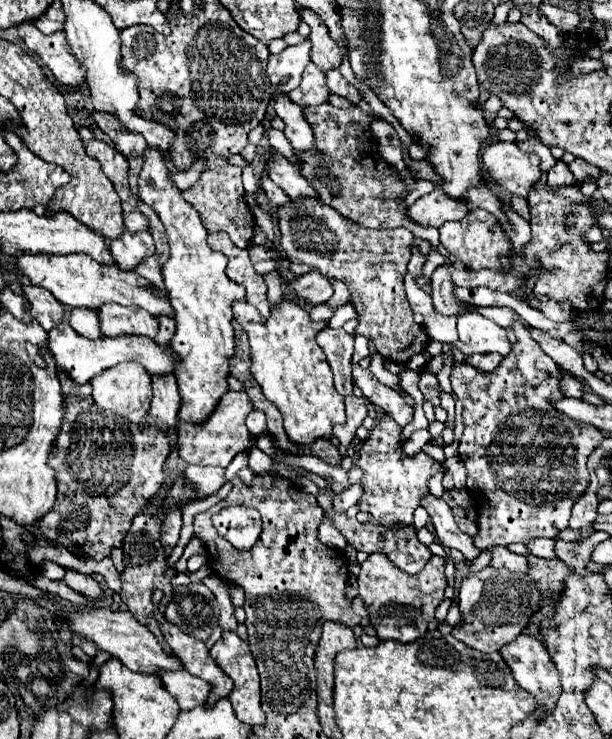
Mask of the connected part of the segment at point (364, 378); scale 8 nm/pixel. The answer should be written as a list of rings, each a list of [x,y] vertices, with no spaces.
[[[358,363],[352,365],[352,379],[356,387],[370,399],[370,403],[382,407],[398,425],[412,421],[412,407],[402,399],[402,395],[386,385],[382,385],[368,369],[362,369]]]

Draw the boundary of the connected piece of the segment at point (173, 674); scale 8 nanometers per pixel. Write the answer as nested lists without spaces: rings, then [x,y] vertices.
[[[184,669],[178,671],[158,671],[158,679],[162,687],[178,701],[182,711],[188,711],[190,707],[198,707],[206,703],[206,693],[210,695],[210,687],[206,681],[190,675]]]

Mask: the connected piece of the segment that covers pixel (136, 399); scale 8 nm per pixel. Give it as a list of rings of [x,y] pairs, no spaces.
[[[118,363],[116,367],[110,367],[106,371],[102,371],[100,375],[96,375],[92,381],[92,397],[94,403],[104,409],[104,411],[112,411],[120,417],[130,419],[132,423],[140,423],[144,419],[144,415],[150,409],[152,403],[152,385],[150,385],[150,375],[144,371],[144,367],[140,367],[138,363]]]

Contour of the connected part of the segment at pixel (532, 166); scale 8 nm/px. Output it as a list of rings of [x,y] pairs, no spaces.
[[[498,141],[486,147],[482,155],[484,167],[490,177],[508,189],[512,195],[528,197],[530,189],[540,181],[540,159],[534,153],[524,153],[516,143]]]

